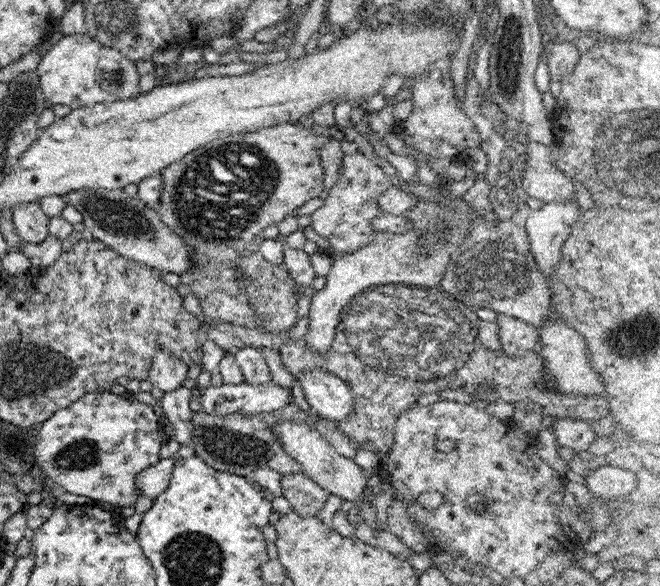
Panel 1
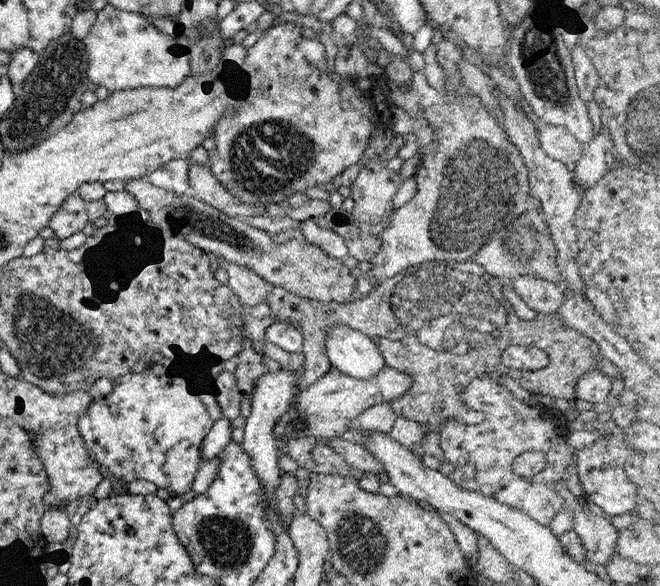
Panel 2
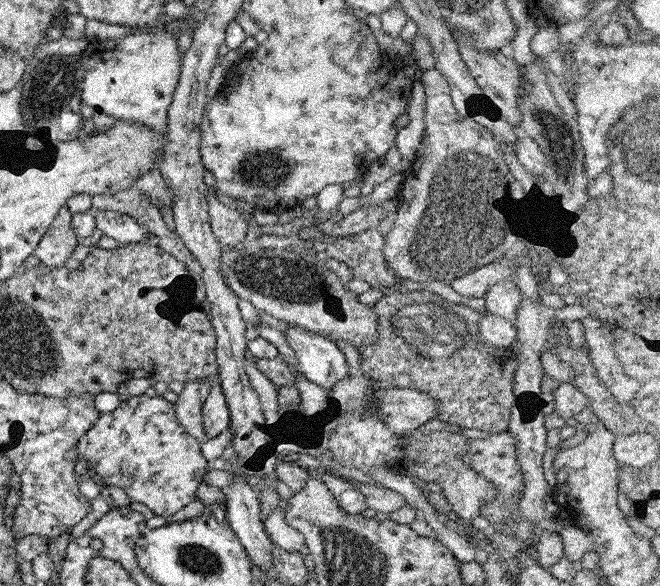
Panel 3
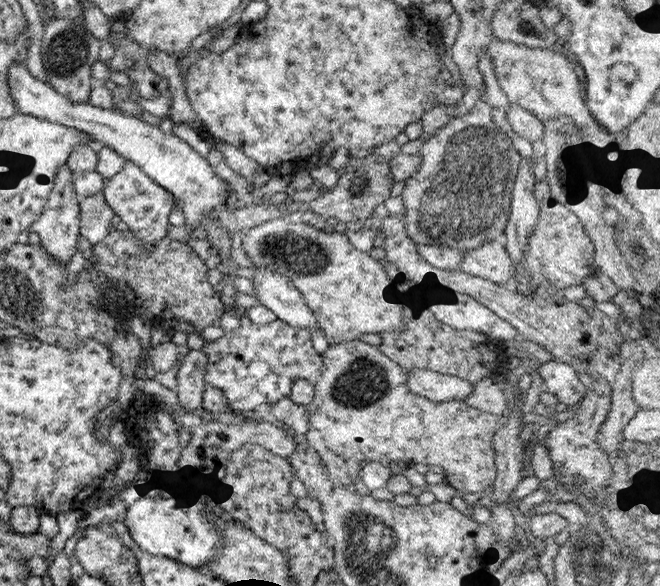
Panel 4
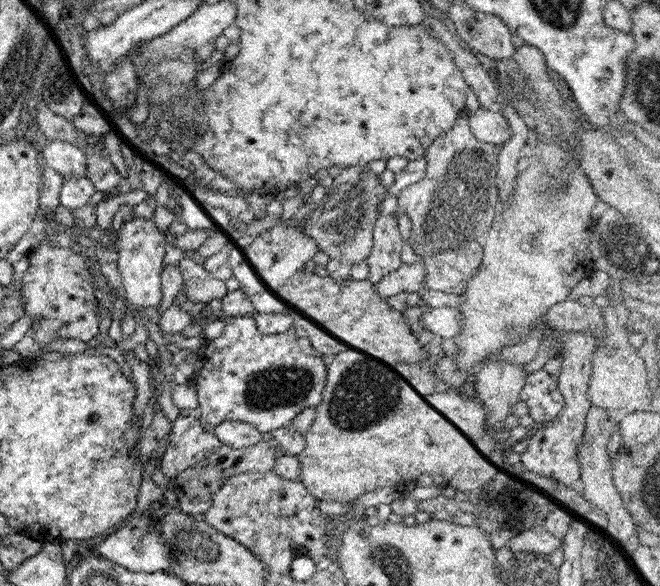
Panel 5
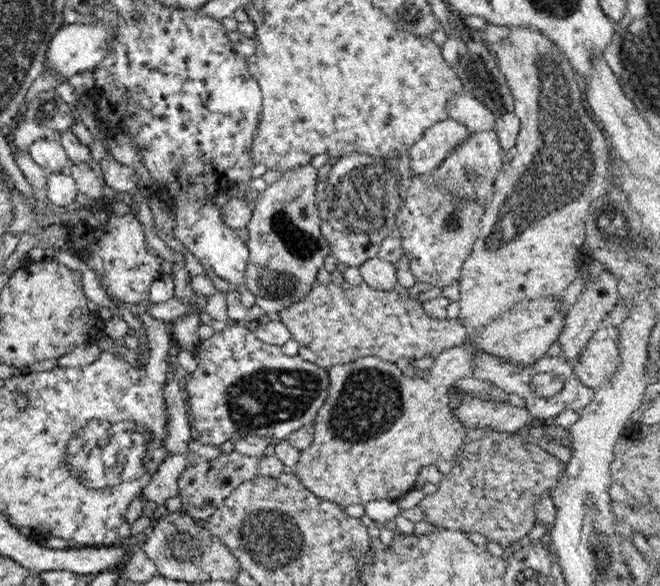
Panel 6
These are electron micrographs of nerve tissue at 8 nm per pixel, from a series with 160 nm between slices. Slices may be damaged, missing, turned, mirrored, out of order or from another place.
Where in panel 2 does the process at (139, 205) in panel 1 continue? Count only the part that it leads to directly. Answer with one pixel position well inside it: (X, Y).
(306, 271)

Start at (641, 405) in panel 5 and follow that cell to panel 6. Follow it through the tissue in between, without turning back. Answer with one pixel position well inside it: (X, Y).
(596, 366)

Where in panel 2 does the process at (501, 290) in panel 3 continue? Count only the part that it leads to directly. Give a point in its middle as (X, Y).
(543, 297)

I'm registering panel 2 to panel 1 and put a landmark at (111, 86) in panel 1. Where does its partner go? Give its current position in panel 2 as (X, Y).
(148, 67)

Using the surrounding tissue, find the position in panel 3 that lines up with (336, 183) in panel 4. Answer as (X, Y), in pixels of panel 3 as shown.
(327, 212)

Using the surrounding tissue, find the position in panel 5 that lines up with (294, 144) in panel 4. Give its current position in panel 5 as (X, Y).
(274, 178)

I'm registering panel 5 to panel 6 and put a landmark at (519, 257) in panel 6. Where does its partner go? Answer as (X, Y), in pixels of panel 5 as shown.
(513, 265)

